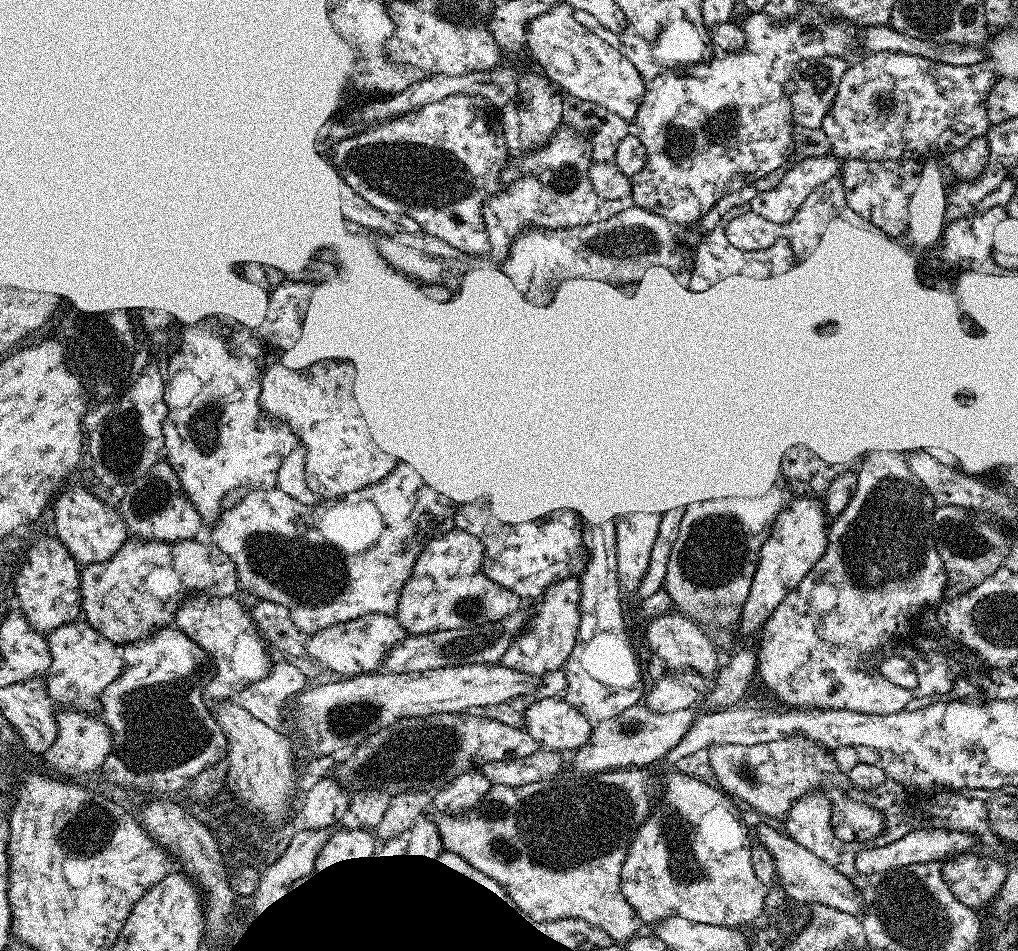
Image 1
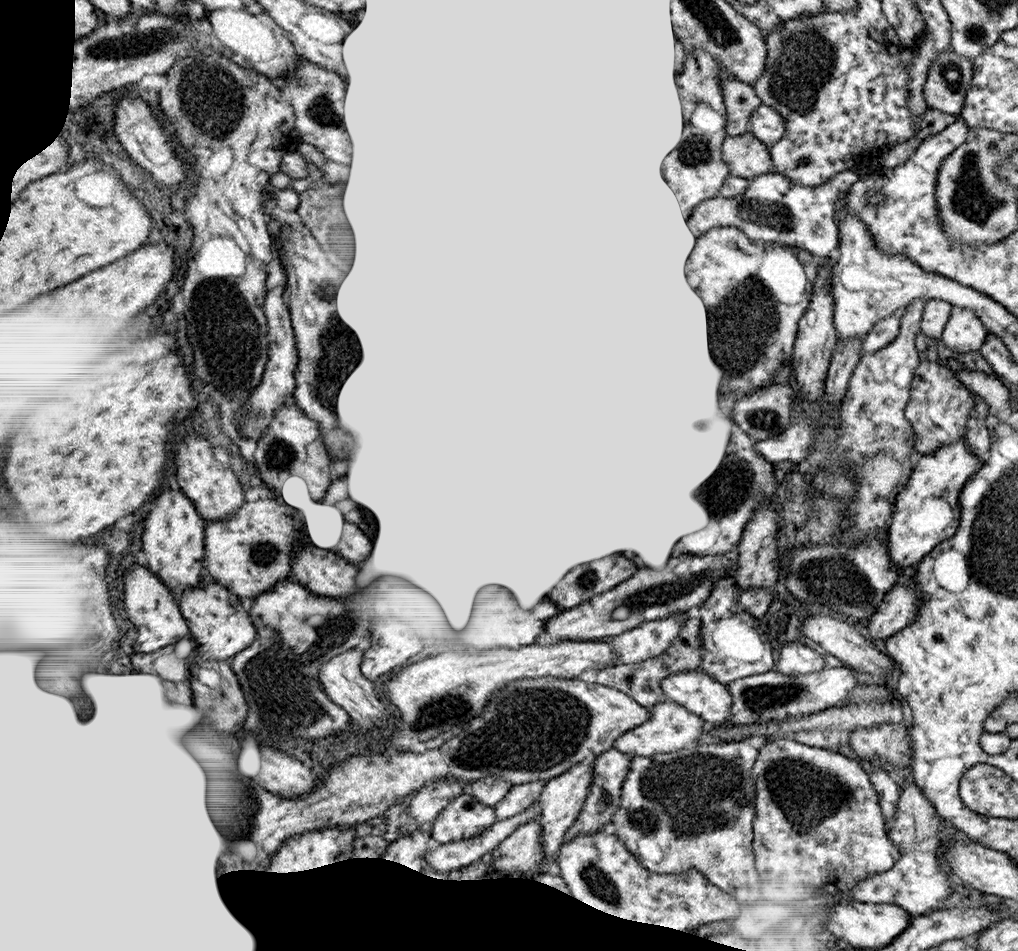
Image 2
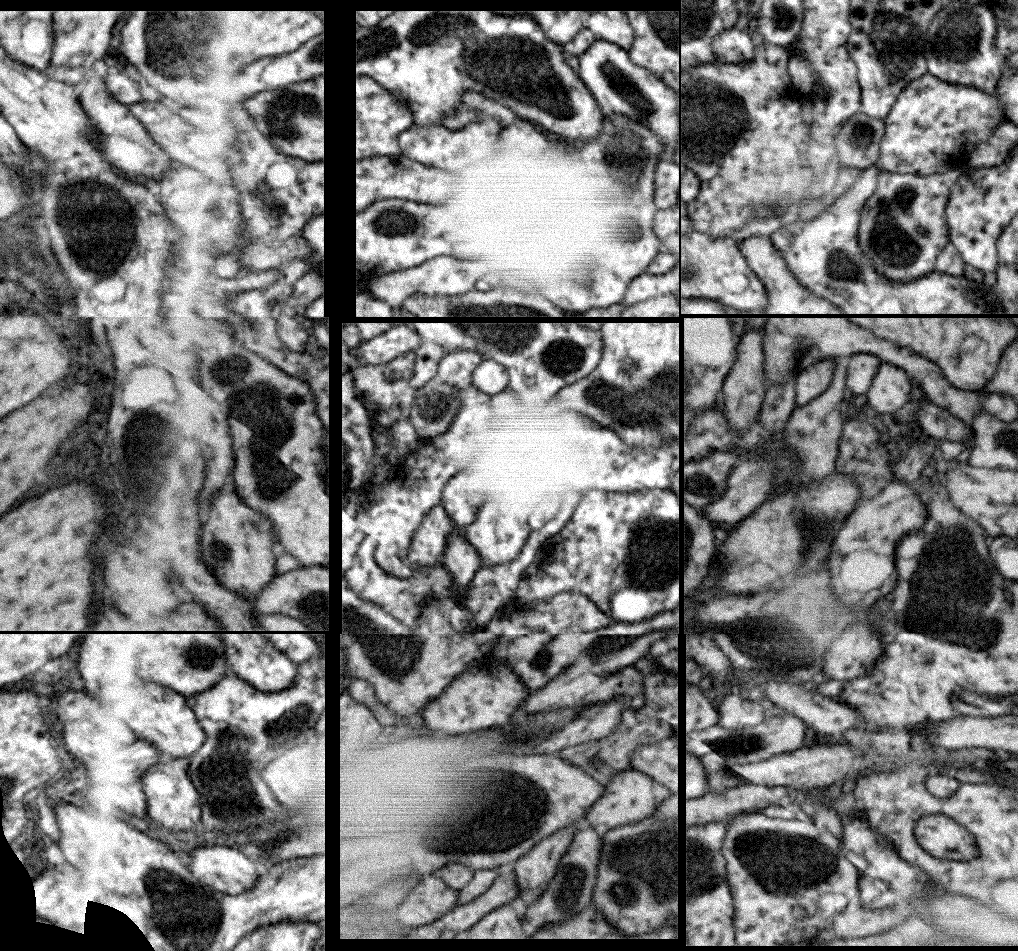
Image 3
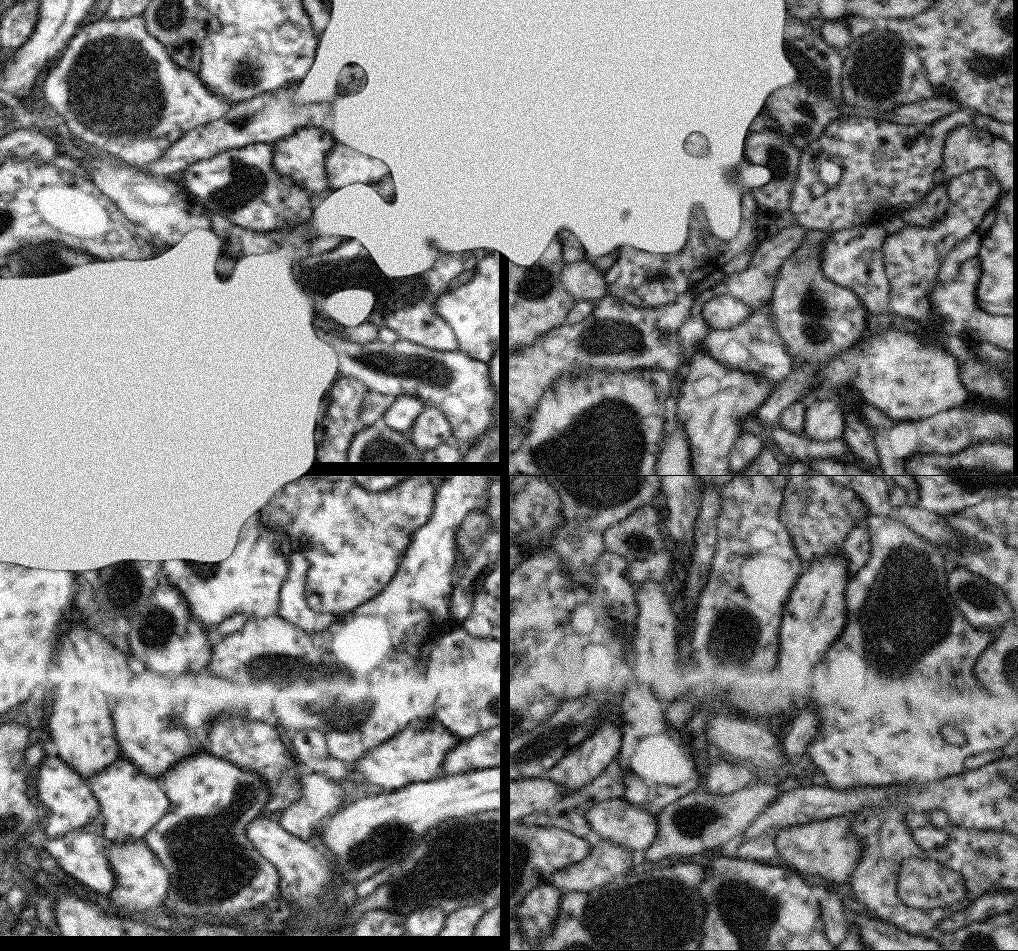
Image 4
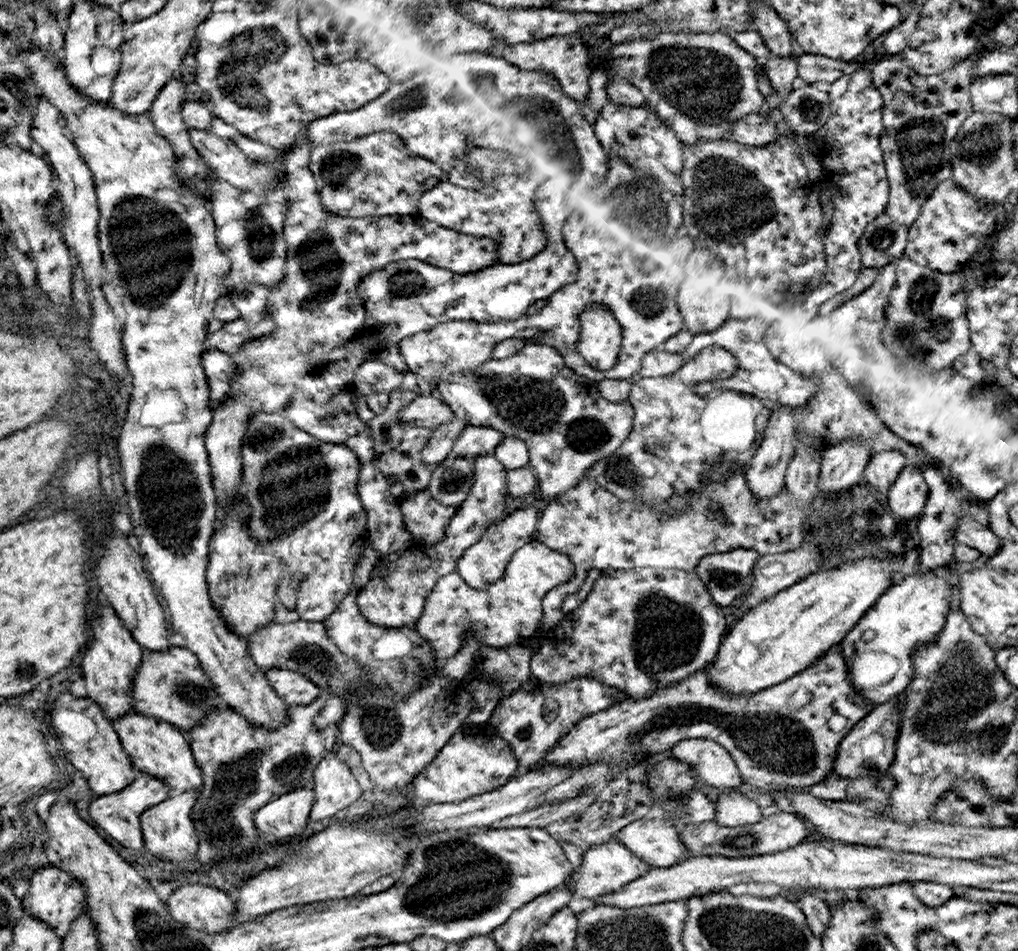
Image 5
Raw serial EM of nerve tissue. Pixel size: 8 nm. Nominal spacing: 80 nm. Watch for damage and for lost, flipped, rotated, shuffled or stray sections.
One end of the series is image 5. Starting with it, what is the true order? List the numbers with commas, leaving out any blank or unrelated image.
5, 3, 2, 4, 1

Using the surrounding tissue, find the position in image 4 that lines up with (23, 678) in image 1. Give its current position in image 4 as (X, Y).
(68, 830)

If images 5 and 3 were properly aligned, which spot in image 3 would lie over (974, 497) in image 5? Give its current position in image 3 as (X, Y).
(957, 393)

